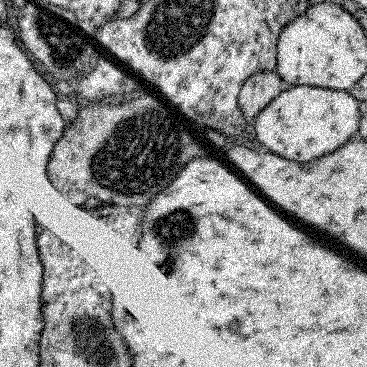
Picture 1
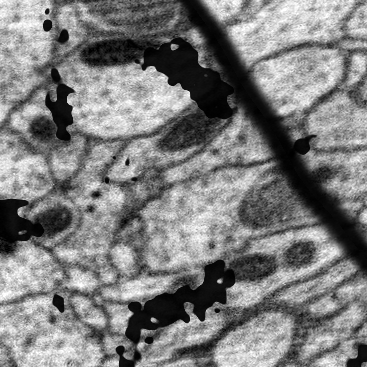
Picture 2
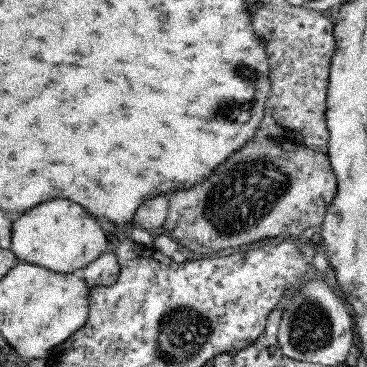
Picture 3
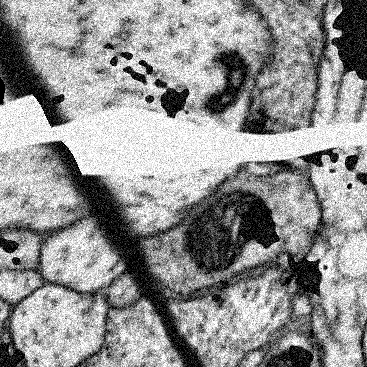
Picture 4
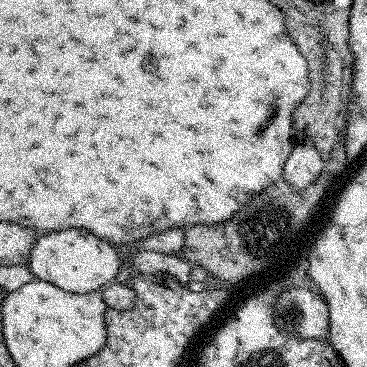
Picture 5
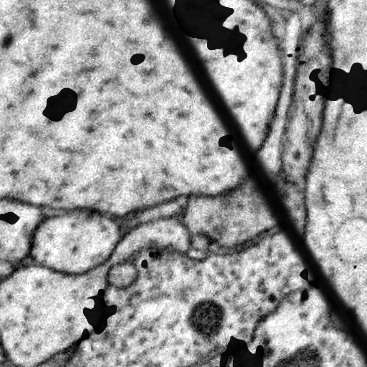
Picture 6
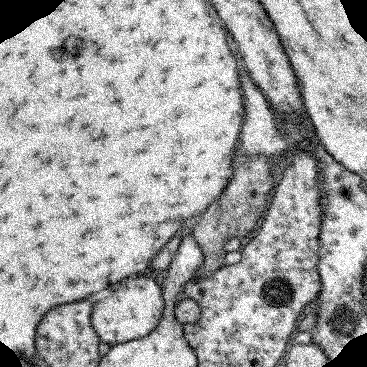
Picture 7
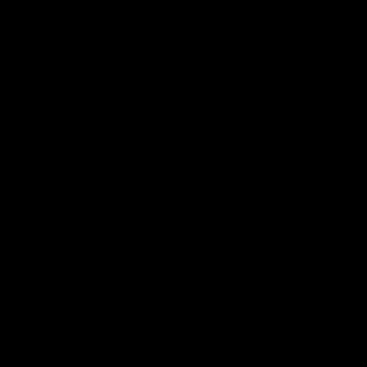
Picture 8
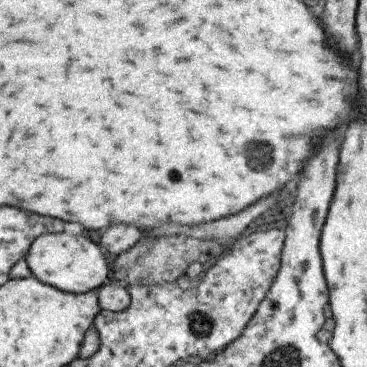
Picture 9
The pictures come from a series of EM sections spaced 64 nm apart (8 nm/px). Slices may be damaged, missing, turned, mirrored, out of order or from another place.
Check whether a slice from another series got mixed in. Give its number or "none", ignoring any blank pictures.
2

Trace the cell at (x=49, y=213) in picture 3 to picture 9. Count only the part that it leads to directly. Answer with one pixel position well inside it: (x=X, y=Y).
(x=74, y=264)

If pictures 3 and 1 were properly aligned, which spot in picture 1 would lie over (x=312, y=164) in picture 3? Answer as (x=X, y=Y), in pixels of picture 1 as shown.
(x=74, y=187)

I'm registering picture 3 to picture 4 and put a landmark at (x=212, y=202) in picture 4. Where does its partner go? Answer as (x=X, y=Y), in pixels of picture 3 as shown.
(x=232, y=173)

